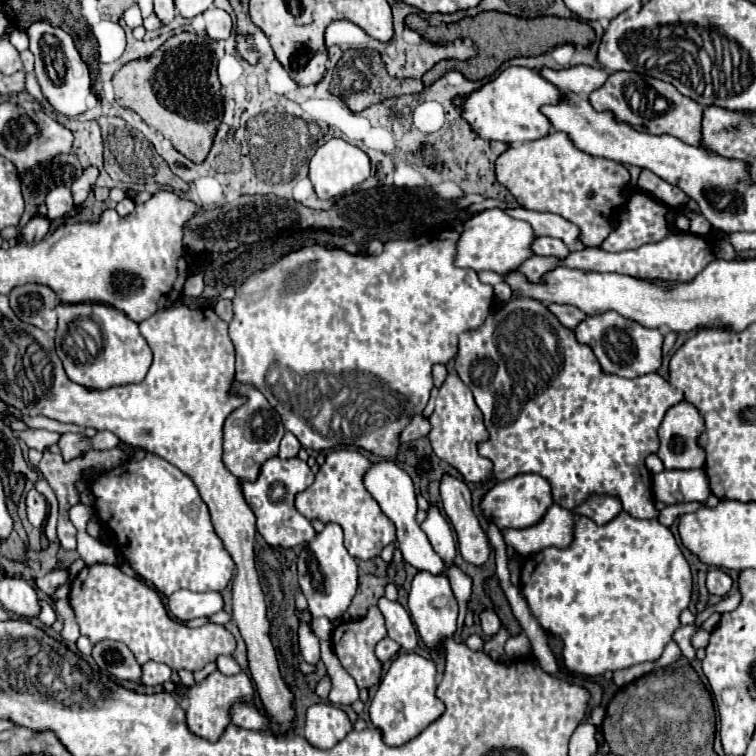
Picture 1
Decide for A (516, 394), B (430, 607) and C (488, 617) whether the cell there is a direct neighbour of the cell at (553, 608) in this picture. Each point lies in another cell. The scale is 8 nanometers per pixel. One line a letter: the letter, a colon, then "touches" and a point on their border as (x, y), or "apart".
A: touches (637, 517)
B: apart
C: apart

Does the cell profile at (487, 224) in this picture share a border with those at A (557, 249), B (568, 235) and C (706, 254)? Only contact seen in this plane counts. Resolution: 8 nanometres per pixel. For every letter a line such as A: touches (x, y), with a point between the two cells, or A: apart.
A: touches (532, 244)
B: touches (522, 220)
C: touches (525, 260)

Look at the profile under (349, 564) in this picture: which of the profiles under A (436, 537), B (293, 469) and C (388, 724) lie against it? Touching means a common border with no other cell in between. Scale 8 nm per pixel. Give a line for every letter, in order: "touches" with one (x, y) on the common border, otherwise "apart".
A: apart
B: touches (309, 541)
C: apart

